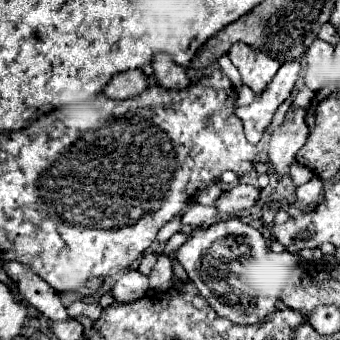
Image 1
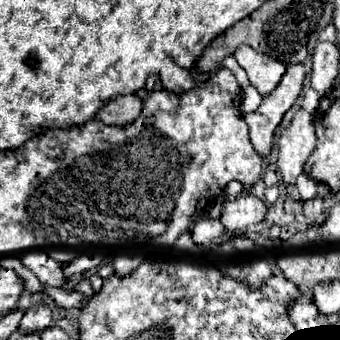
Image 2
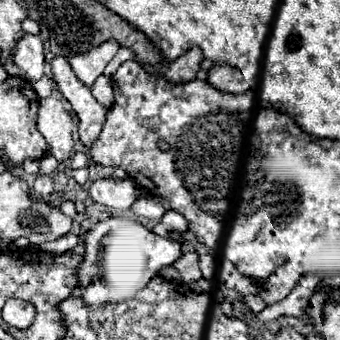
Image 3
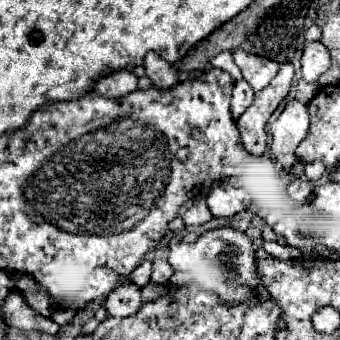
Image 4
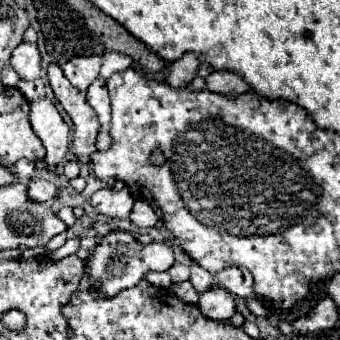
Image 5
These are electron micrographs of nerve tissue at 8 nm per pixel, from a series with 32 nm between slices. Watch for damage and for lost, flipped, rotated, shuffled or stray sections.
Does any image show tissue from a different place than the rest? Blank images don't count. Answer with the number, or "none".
none

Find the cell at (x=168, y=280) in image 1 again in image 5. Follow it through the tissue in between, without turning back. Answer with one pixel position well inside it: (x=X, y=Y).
(x=178, y=272)

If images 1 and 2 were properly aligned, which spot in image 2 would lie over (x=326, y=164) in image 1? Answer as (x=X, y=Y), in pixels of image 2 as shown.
(x=334, y=178)

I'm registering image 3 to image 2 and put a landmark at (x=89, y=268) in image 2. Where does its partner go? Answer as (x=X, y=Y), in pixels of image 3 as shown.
(x=232, y=287)

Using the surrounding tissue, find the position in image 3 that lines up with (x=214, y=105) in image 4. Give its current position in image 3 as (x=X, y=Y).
(x=130, y=98)

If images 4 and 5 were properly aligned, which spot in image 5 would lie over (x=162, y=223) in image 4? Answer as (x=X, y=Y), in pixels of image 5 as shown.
(x=177, y=223)

